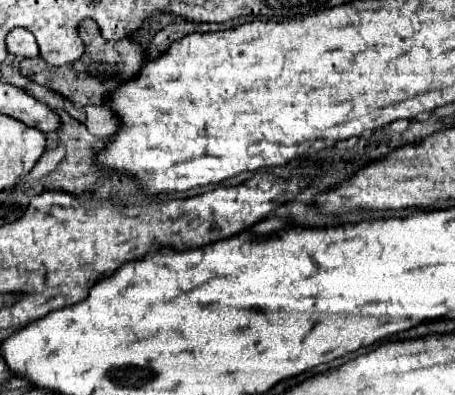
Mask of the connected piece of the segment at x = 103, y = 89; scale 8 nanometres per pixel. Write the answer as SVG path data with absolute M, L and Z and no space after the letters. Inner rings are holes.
M83 21L79 27L79 33L81 33L83 43L85 43L85 55L79 61L75 61L73 65L67 65L63 69L65 77L49 83L49 89L65 95L71 103L75 103L79 107L105 105L109 101L111 91L115 91L115 87L119 87L121 83L133 81L141 73L143 63L149 61L147 49L141 43L135 43L129 39L105 41L99 35L95 21Z

